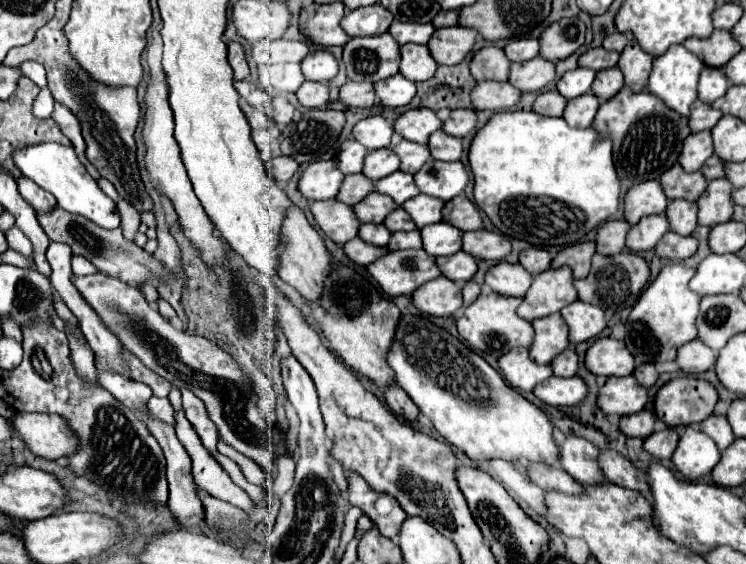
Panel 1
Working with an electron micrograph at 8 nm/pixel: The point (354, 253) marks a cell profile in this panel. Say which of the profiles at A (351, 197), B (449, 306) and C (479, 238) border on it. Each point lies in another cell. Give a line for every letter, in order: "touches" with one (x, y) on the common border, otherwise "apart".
A: apart
B: apart
C: apart

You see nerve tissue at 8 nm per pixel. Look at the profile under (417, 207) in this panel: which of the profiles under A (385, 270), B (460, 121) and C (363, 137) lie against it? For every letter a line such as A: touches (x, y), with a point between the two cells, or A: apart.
A: apart
B: apart
C: apart

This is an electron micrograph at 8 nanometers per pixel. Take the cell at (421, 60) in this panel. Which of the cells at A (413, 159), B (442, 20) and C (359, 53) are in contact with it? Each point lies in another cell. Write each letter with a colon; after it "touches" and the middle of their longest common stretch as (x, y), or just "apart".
A: apart
B: apart
C: touches (400, 58)

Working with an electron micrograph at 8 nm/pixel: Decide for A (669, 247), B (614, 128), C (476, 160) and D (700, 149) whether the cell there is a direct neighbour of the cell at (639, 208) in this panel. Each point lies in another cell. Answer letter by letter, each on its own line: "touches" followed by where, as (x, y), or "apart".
A: apart
B: touches (641, 182)
C: touches (621, 200)
D: apart

